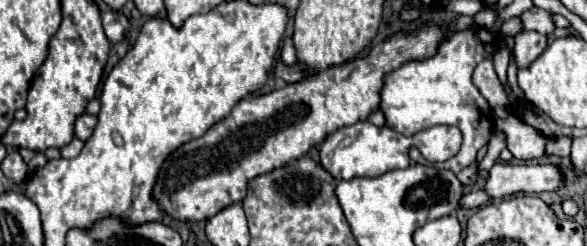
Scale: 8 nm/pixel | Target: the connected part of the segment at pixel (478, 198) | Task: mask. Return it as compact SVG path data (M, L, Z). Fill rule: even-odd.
M480 189L480 191L472 191L472 193L464 195L462 207L470 207L472 209L472 207L480 207L480 205L484 205L488 201L490 201L490 195L484 189Z

